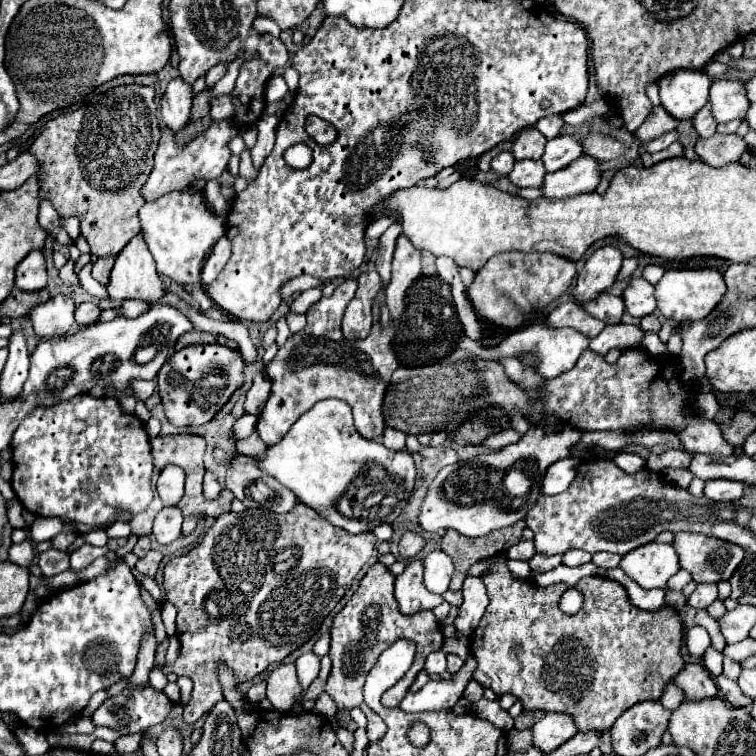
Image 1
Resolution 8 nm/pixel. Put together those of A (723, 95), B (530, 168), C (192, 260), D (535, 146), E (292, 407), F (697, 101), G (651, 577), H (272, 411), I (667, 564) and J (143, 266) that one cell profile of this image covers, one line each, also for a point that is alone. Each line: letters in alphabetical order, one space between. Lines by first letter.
A
B
C
D
E H
F
G I
J

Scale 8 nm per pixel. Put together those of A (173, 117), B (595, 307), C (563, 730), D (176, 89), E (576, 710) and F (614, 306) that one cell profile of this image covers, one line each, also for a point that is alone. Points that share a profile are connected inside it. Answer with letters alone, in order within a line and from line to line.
A D
B F
C
E

